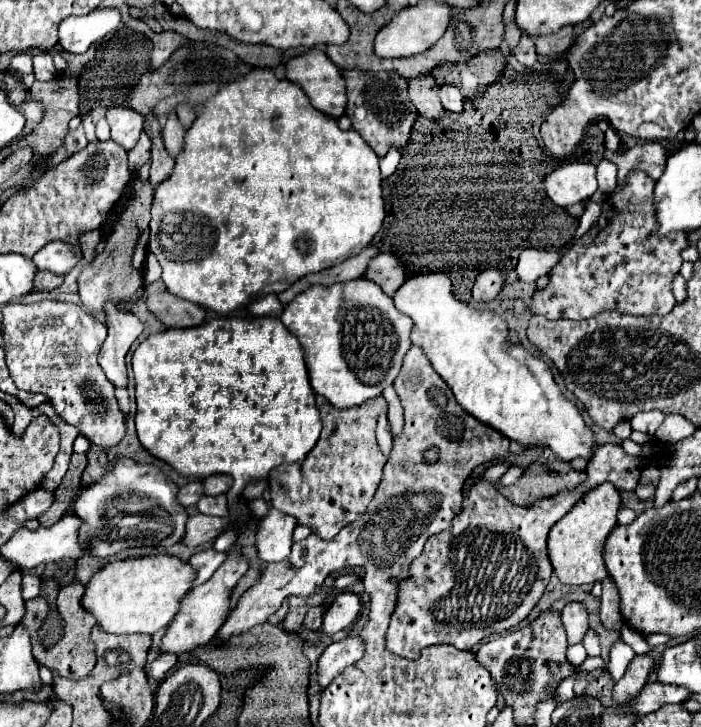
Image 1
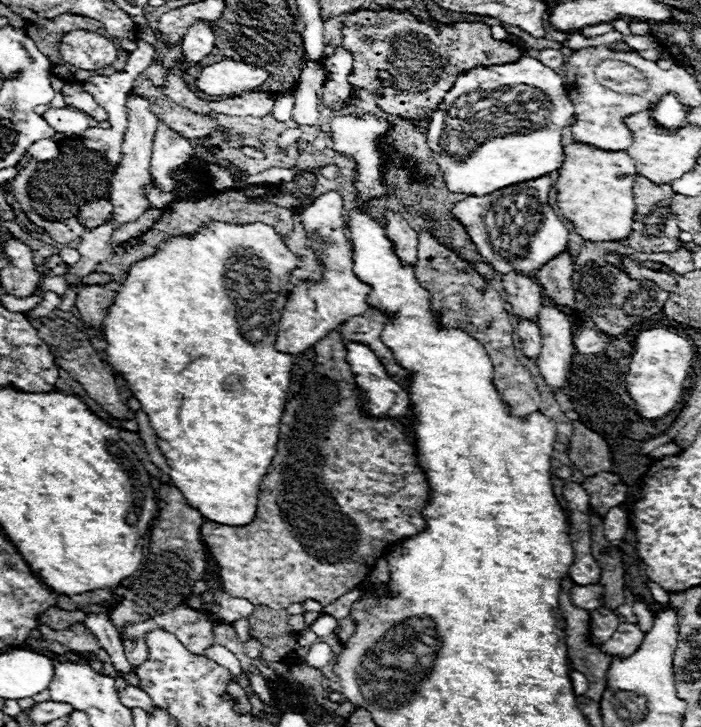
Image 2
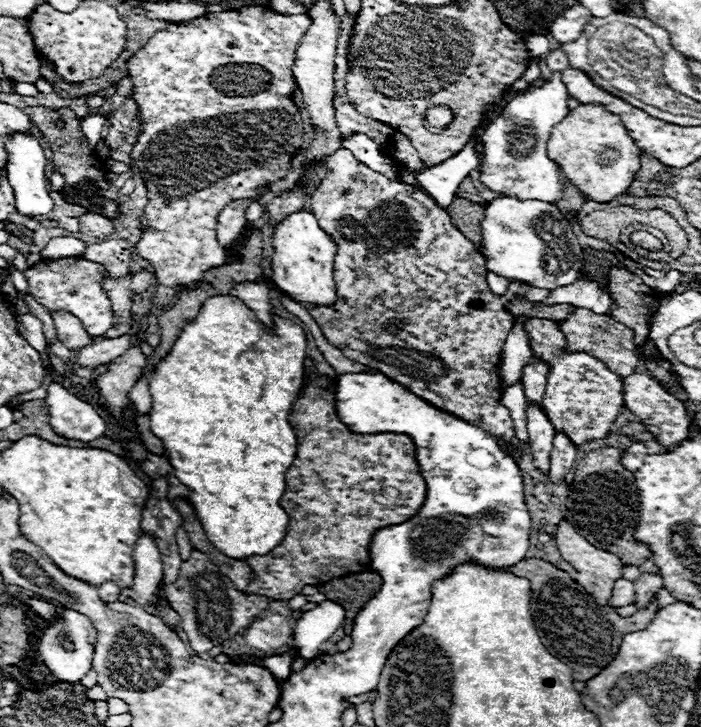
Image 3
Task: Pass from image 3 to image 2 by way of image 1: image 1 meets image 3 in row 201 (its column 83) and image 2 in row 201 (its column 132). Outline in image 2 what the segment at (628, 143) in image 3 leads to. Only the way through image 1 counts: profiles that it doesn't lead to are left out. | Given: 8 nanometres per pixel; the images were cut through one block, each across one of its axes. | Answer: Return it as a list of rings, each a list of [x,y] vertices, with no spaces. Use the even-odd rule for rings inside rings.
[[[574,142],[570,146],[564,146],[564,164],[558,170],[558,208],[574,224],[576,234],[584,240],[624,240],[632,232],[636,214],[632,194],[634,178],[636,168],[626,152],[604,152]]]

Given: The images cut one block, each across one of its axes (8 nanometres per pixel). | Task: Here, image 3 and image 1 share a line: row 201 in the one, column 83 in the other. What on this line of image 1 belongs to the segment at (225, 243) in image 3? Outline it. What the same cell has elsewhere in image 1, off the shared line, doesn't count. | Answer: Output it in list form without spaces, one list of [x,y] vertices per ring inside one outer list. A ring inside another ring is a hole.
[[[98,230],[82,234],[82,252],[86,262],[92,262],[96,258],[96,246],[100,244],[100,240],[102,240],[102,234]]]

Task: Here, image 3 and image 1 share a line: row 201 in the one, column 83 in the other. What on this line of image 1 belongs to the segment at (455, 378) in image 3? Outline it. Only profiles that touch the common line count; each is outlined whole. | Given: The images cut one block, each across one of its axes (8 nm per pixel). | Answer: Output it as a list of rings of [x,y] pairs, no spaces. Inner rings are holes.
[[[42,300],[36,304],[8,304],[4,306],[2,334],[6,342],[6,364],[14,384],[28,392],[42,392],[50,398],[56,412],[70,424],[74,424],[80,434],[84,434],[92,444],[100,448],[116,446],[126,434],[126,416],[114,396],[114,384],[106,380],[102,368],[98,368],[98,352],[106,340],[106,326],[92,314],[82,310],[78,304]]]

